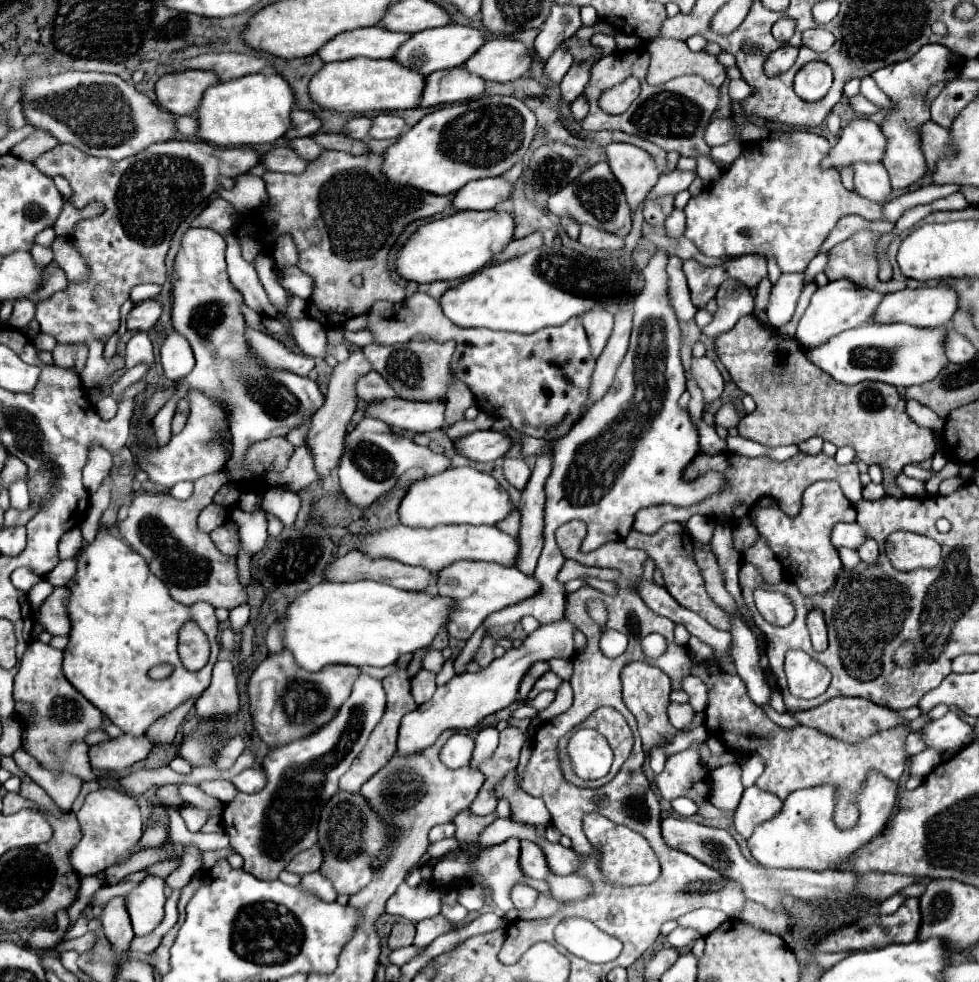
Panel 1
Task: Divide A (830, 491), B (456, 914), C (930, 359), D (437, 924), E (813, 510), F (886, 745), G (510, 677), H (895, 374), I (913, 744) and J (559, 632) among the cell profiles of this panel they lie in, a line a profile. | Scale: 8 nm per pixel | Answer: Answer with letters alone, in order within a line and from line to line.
A E
B
C H
D
F
G J
I

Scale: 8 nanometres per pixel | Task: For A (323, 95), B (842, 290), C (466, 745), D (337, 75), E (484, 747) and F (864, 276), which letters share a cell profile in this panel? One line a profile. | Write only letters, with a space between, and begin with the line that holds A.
A D
B
C
E
F

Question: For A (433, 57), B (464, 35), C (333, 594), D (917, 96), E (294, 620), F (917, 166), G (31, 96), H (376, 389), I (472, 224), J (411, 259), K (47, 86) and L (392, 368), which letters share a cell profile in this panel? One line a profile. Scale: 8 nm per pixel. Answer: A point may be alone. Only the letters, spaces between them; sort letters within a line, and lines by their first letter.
A B
C E
D F
G K
H
I J
L

